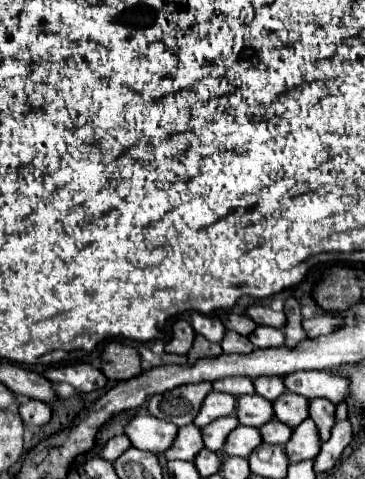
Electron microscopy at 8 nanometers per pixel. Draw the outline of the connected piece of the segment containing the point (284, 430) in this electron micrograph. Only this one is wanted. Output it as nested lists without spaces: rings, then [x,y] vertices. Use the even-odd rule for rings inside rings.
[[[272,419],[266,425],[262,425],[260,433],[262,433],[262,439],[266,443],[274,443],[274,445],[284,445],[292,437],[292,429],[288,425],[276,421],[276,419]]]

